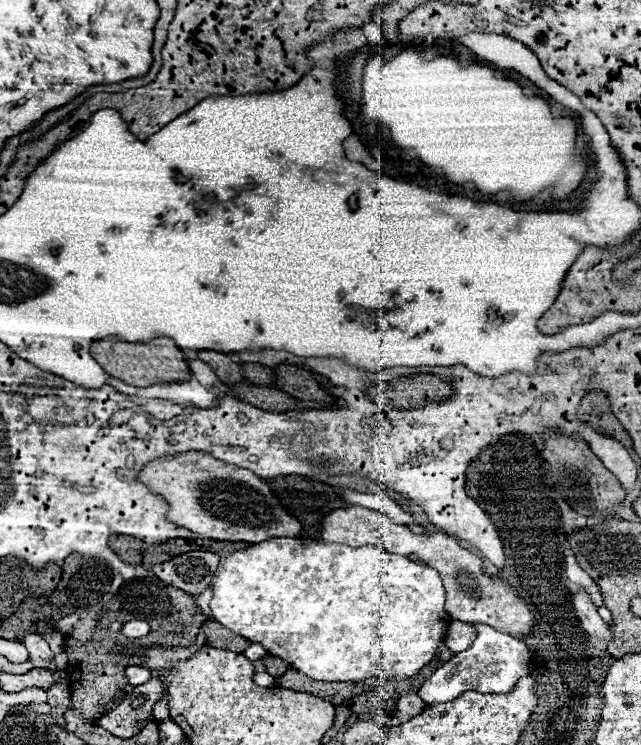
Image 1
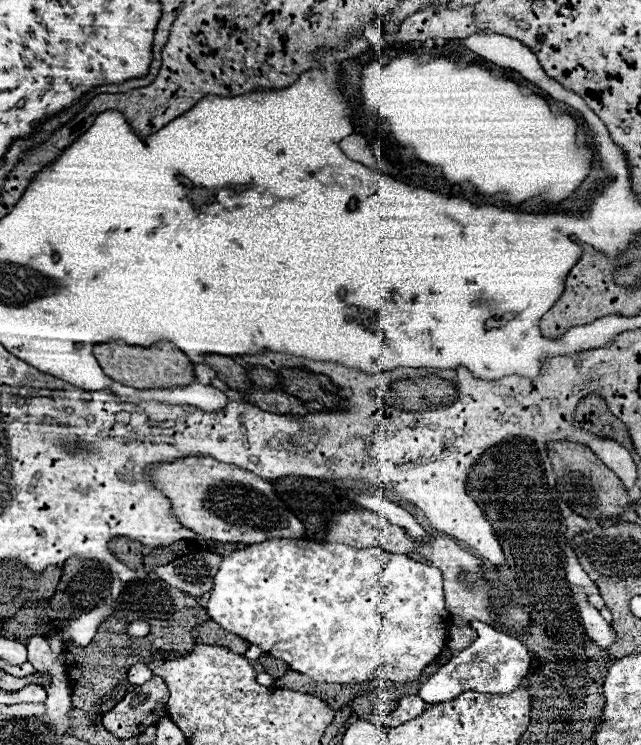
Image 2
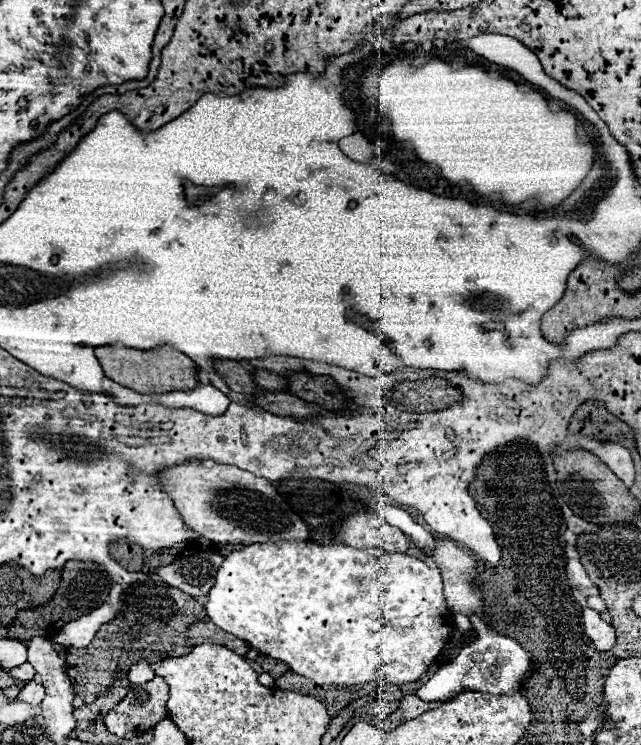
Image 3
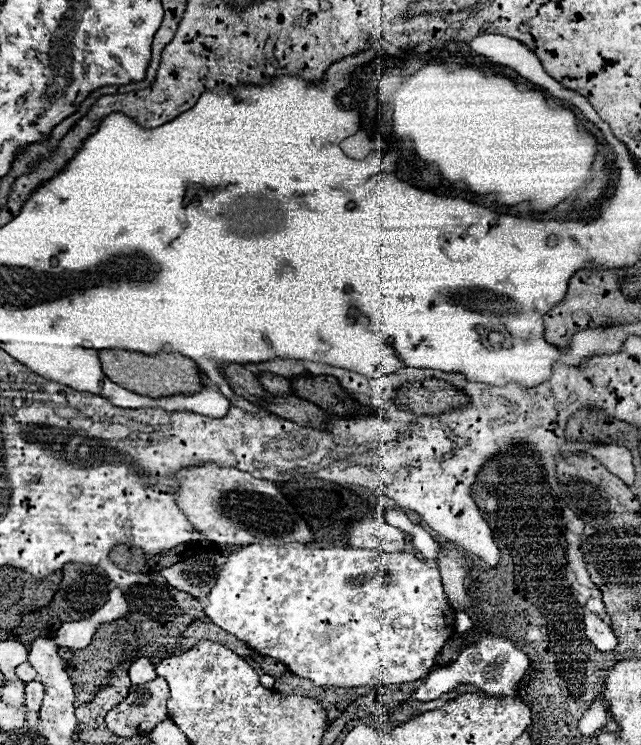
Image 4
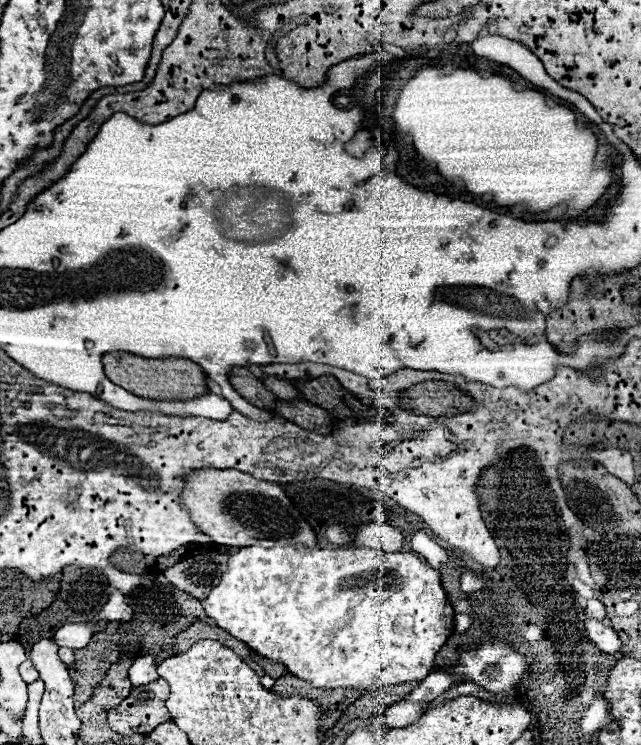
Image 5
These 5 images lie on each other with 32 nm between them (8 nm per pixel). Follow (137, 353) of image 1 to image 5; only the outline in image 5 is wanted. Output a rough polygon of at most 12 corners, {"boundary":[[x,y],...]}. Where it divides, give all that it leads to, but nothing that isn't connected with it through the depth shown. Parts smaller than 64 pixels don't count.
{"boundary":[[106,354],[106,376],[148,400],[208,394],[186,358]]}

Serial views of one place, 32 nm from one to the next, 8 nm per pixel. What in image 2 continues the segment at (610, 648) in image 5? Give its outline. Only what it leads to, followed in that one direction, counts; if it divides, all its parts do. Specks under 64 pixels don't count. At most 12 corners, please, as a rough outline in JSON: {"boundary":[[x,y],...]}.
{"boundary":[[578,602],[586,634],[600,650],[614,644],[612,626],[588,602]]}

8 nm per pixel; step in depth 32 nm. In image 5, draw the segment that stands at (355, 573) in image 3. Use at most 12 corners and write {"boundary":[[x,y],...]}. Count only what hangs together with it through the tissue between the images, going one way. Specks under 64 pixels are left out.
{"boundary":[[260,540],[204,610],[314,688],[426,678],[454,632],[412,552]]}

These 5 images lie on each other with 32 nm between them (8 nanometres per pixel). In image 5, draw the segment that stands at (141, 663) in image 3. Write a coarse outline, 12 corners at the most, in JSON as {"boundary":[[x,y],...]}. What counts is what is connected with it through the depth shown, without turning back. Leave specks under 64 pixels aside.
{"boundary":[[154,656],[130,666],[132,686],[158,680]]}

